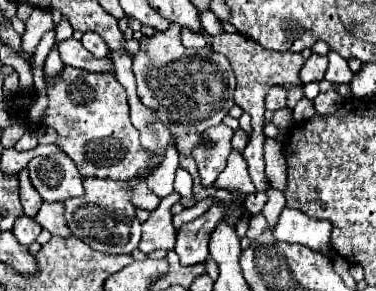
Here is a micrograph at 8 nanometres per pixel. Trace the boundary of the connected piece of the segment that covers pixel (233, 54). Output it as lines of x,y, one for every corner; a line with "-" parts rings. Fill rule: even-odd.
221,32
221,34
213,36
211,46
213,46
213,50
221,52
223,56
227,56
227,60
231,62
231,66
235,70
237,88
235,88
233,100
247,114
251,114
251,124
253,124
253,136
251,136
247,148
243,150
243,158
247,160
249,176
251,176
255,188
257,190
267,190
267,186
265,186
265,162
263,162
263,142
265,142
265,136
263,136
263,114
265,114
263,98
265,98
265,92
271,86
283,86
285,90
301,88
303,82
299,78
299,70
301,70
301,66
303,66
305,60
297,52
275,52
275,50
267,50
261,44
257,44
255,40
249,40
247,36
241,36
241,34

